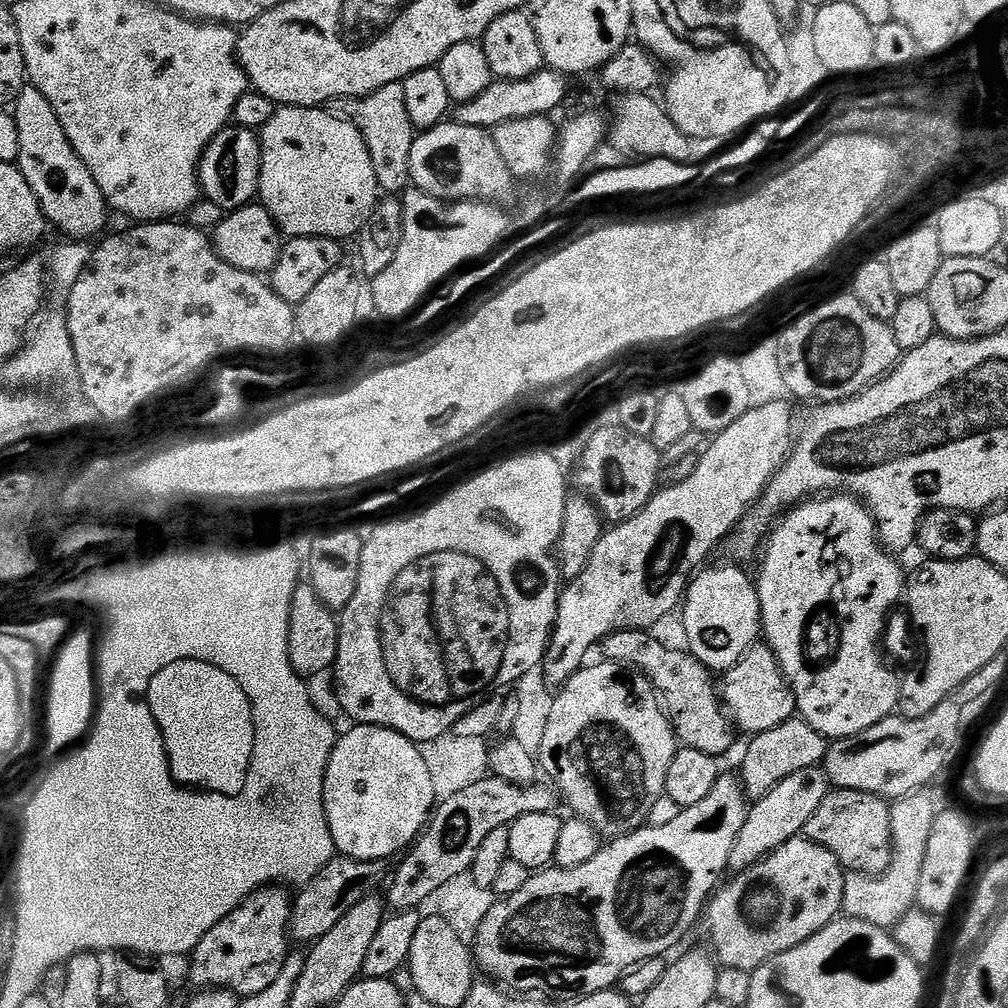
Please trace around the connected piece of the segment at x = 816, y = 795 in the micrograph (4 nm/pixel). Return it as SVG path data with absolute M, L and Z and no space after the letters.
M820 766L798 770L798 774L782 778L782 782L778 782L778 786L770 790L770 794L749 807L746 822L742 822L742 831L734 842L734 850L730 850L729 869L733 873L744 872L778 850L778 846L797 839L803 833L806 822L810 822L814 810L822 806L822 798L826 798L829 791L828 775Z

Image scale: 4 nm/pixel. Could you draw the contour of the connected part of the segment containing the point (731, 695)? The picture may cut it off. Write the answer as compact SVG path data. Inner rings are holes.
M757 642L746 655L732 668L723 673L724 684L719 685L718 692L722 703L733 725L747 734L774 730L774 726L782 726L782 722L793 719L797 715L796 699L792 693L792 685L784 676L776 655L767 643Z

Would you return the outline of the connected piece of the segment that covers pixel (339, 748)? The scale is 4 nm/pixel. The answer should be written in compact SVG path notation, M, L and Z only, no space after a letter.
M356 724L345 736L343 733L337 739L326 766L324 809L332 841L339 855L355 860L399 857L424 831L437 804L429 769L415 740L377 724Z

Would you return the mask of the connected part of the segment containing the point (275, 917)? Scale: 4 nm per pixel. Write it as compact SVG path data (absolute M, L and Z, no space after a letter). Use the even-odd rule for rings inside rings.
M284 886L260 888L237 906L190 954L192 969L188 976L193 989L225 988L245 998L261 994L282 971L290 953L288 923L292 917L293 897Z

